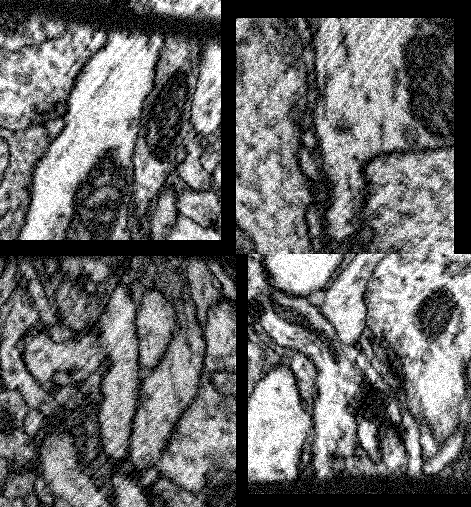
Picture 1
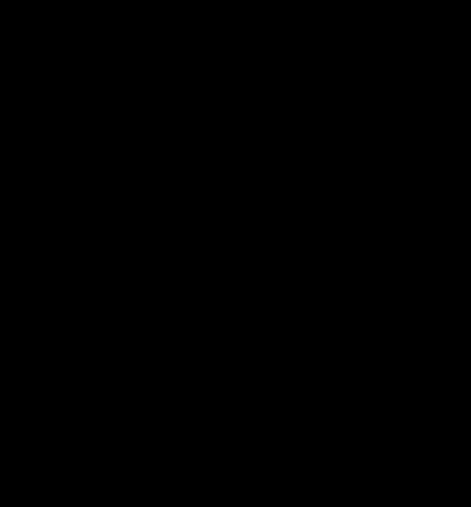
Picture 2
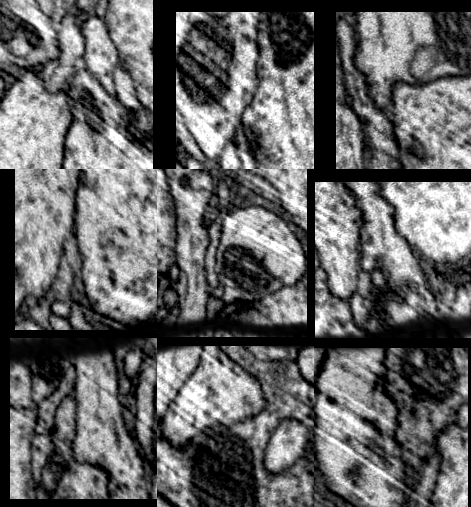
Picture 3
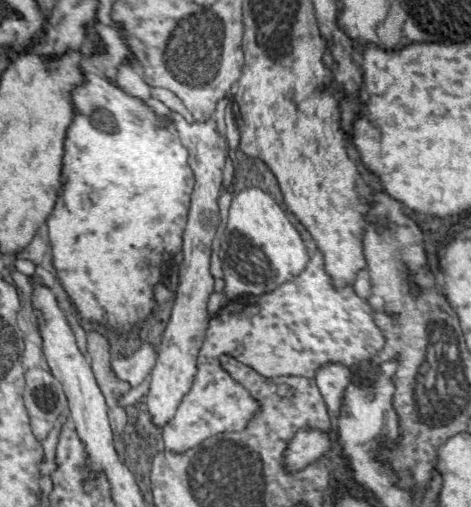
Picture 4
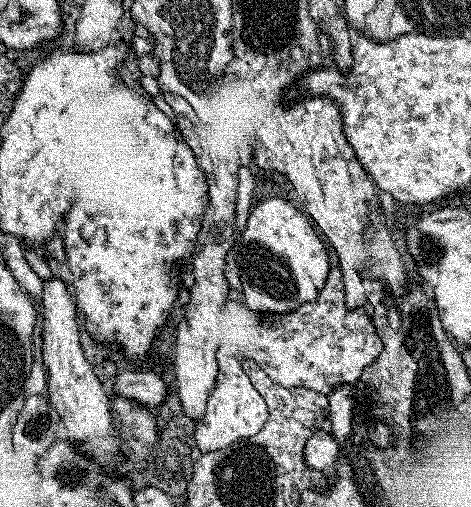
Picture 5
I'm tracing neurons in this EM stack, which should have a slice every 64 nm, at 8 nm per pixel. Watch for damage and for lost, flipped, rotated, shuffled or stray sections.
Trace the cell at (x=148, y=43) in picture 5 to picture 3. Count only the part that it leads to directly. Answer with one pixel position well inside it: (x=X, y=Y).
(x=100, y=56)

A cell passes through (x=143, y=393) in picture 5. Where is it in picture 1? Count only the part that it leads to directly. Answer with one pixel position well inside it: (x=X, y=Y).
(x=156, y=314)

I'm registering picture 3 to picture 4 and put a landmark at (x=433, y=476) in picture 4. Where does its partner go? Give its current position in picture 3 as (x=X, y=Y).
(x=425, y=471)

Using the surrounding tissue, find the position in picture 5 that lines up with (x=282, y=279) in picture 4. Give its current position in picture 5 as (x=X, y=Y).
(x=305, y=295)

